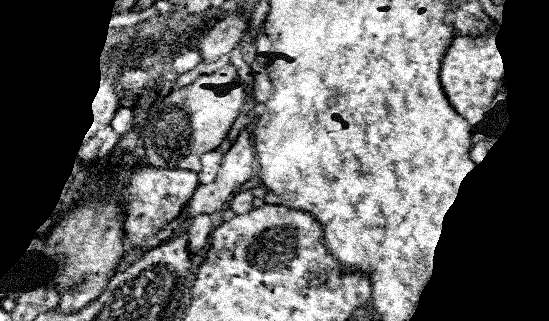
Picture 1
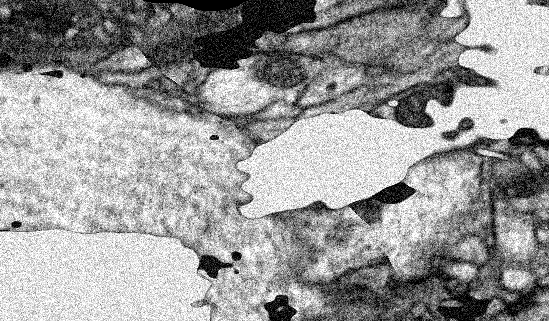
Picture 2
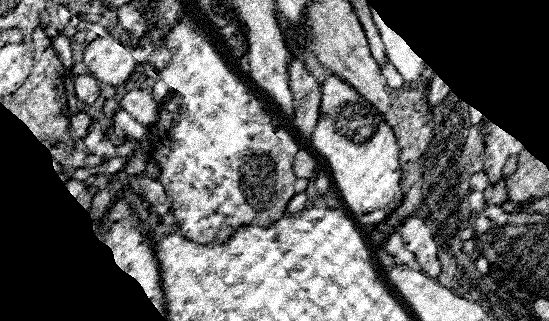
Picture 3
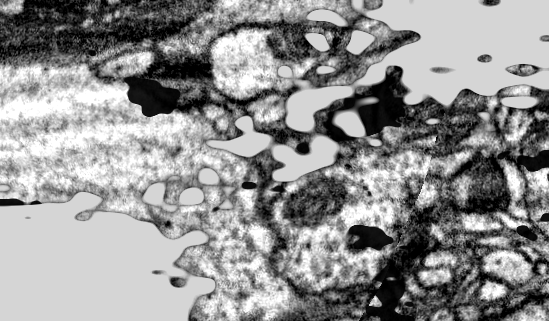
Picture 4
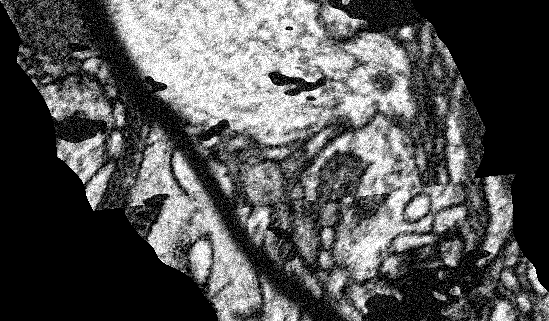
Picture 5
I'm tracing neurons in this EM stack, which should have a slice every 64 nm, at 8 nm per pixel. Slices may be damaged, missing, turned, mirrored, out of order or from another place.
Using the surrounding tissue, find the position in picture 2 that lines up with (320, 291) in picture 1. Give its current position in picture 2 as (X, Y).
(351, 240)

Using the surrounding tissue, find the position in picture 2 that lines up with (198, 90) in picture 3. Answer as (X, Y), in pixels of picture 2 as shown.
(420, 196)

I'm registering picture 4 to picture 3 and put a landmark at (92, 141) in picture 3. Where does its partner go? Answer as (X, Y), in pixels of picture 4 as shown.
(454, 318)

